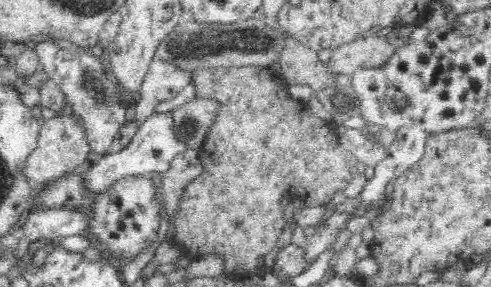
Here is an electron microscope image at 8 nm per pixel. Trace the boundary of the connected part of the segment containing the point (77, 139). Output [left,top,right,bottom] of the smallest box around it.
[23,115,92,184]

